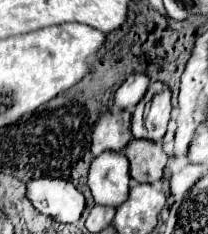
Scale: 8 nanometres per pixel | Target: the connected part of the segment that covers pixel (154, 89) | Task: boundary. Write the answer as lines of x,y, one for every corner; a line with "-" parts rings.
151,83
147,95
135,107
131,131
135,139
159,143
167,133
171,113
171,91
163,83

